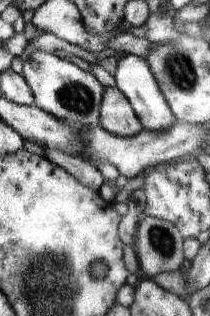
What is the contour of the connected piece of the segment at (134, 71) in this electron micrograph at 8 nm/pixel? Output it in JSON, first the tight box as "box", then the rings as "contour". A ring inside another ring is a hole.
{"box":[114,54,178,133],"contour":[[[135,54],[125,55],[125,57],[118,59],[114,78],[116,79],[116,86],[129,100],[137,119],[139,119],[145,130],[153,133],[164,132],[178,121],[168,106],[167,100],[163,97],[146,60],[137,57]]]}

